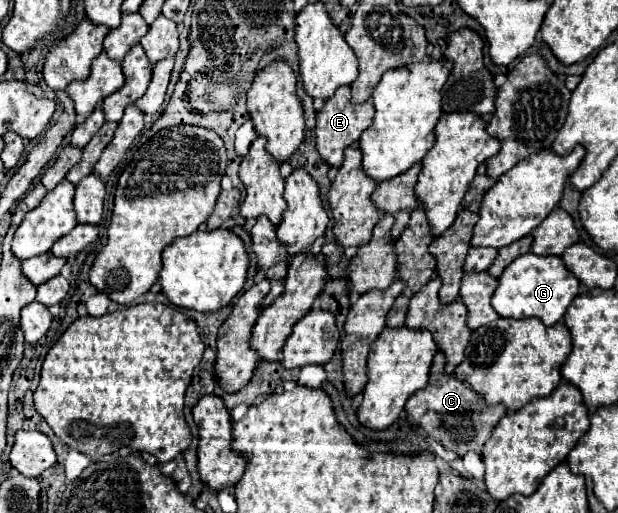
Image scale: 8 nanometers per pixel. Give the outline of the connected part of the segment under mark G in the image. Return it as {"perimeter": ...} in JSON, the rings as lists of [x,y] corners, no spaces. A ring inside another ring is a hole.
{"perimeter":[[[527,252],[513,260],[499,276],[499,288],[493,294],[493,308],[503,318],[529,318],[535,316],[543,324],[553,326],[563,320],[567,306],[581,292],[581,282],[569,272],[559,256],[535,256]]]}

